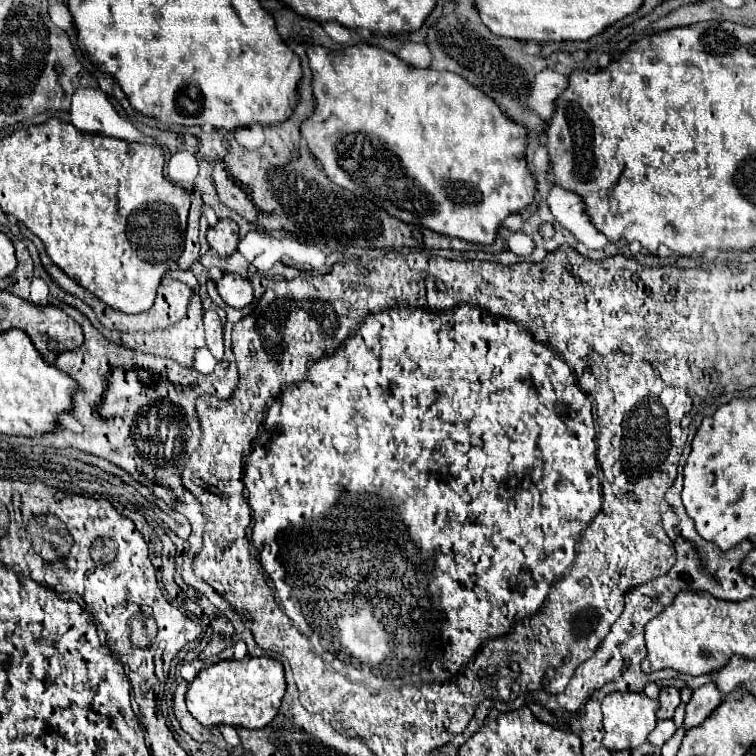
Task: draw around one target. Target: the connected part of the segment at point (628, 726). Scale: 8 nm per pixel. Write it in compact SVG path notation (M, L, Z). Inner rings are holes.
M611 693L603 699L601 703L603 709L603 745L611 751L621 751L621 749L635 749L647 741L647 735L653 731L657 723L657 709L659 701L649 699L645 693Z

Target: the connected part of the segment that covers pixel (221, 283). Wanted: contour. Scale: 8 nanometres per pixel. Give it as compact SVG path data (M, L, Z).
M225 273L223 279L217 281L217 291L219 291L221 299L235 309L243 309L243 307L251 305L251 301L253 301L251 283L237 273Z

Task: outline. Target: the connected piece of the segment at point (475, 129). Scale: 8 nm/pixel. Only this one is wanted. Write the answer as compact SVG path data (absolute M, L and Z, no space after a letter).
M357 43L357 45L347 47L343 51L331 51L327 47L313 45L313 47L307 49L307 57L309 57L311 73L313 73L311 89L313 89L313 95L315 95L315 111L301 123L301 137L307 141L307 147L319 159L325 175L331 181L335 181L335 185L339 185L339 187L343 187L343 189L347 189L355 195L363 195L369 201L375 201L375 205L381 205L383 209L387 209L389 215L403 219L405 223L421 225L421 227L431 229L435 233L457 237L457 239L477 243L477 245L491 245L495 241L495 235L497 235L501 221L507 215L517 213L519 209L527 207L533 201L535 179L527 171L527 165L525 165L525 159L523 159L523 151L525 151L525 145L527 145L525 127L507 119L491 97L487 97L483 91L469 85L463 77L449 73L449 71L417 69L417 67L411 69L407 63L397 59L393 53L379 49L375 45L367 45L367 53L365 53L365 43Z

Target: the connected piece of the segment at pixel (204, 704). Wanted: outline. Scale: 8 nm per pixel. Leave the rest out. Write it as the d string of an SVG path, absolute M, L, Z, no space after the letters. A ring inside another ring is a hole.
M267 655L263 657L245 657L241 661L219 661L195 677L187 691L187 709L191 715L205 727L245 727L245 729L263 729L279 713L281 699L285 695L285 677L283 665L277 659Z

